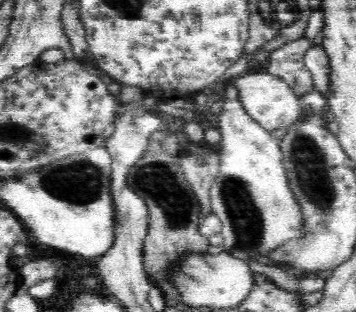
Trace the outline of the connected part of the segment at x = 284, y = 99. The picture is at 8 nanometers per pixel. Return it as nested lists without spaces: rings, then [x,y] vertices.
[[[264,67],[250,70],[234,77],[235,88],[240,94],[240,102],[246,113],[254,118],[264,129],[275,134],[282,126],[291,126],[300,118],[300,97],[282,79],[266,72]]]

